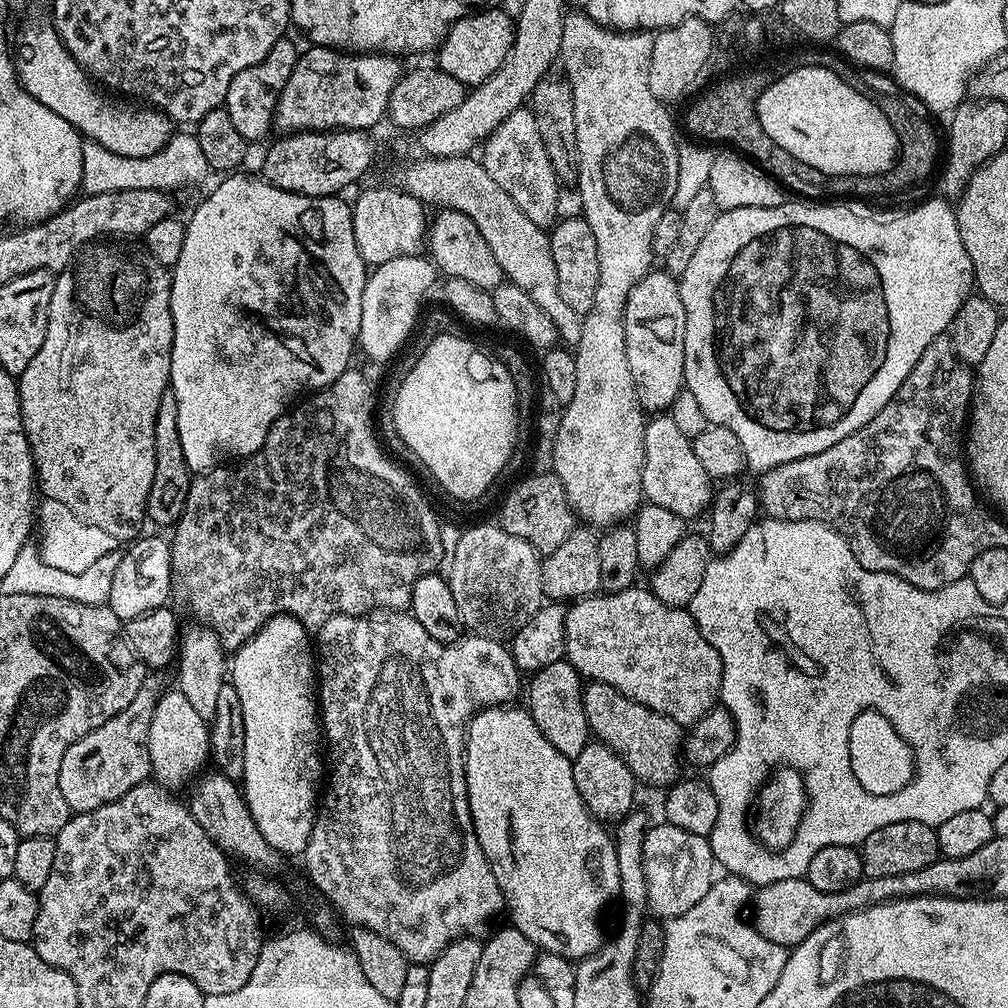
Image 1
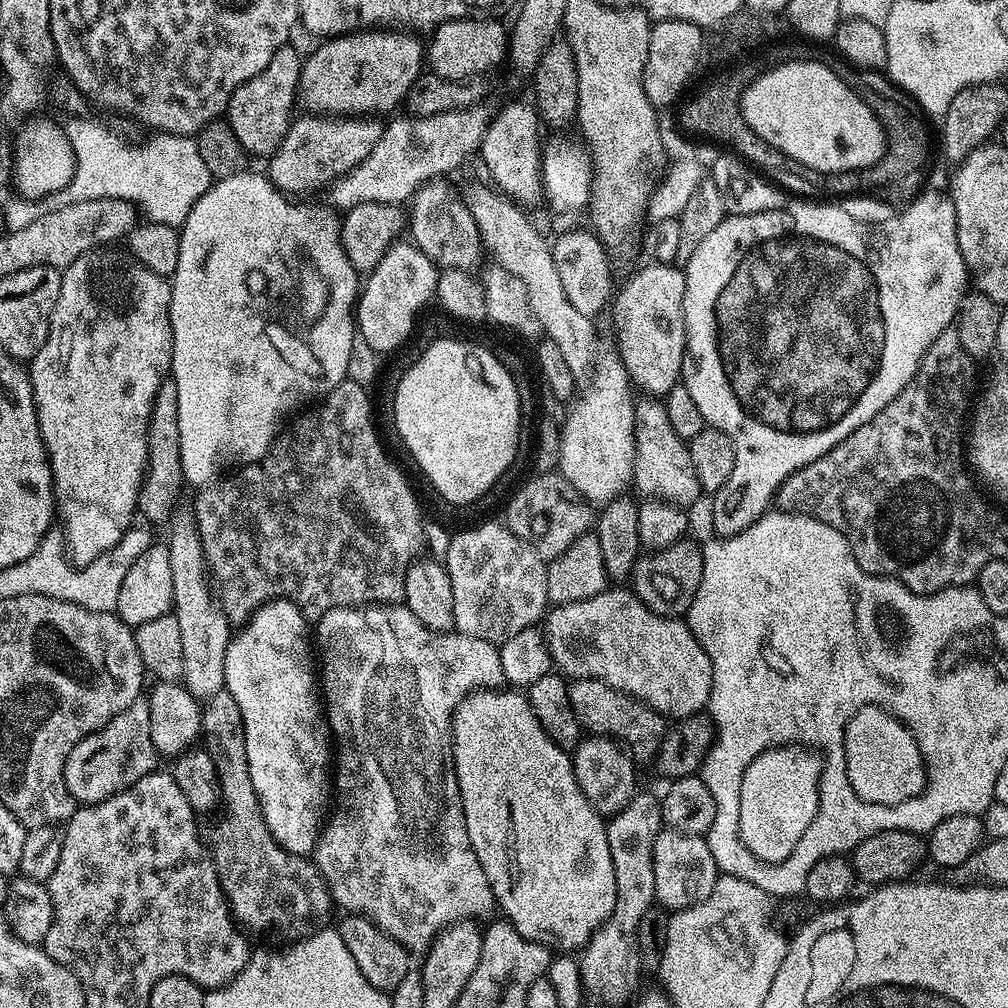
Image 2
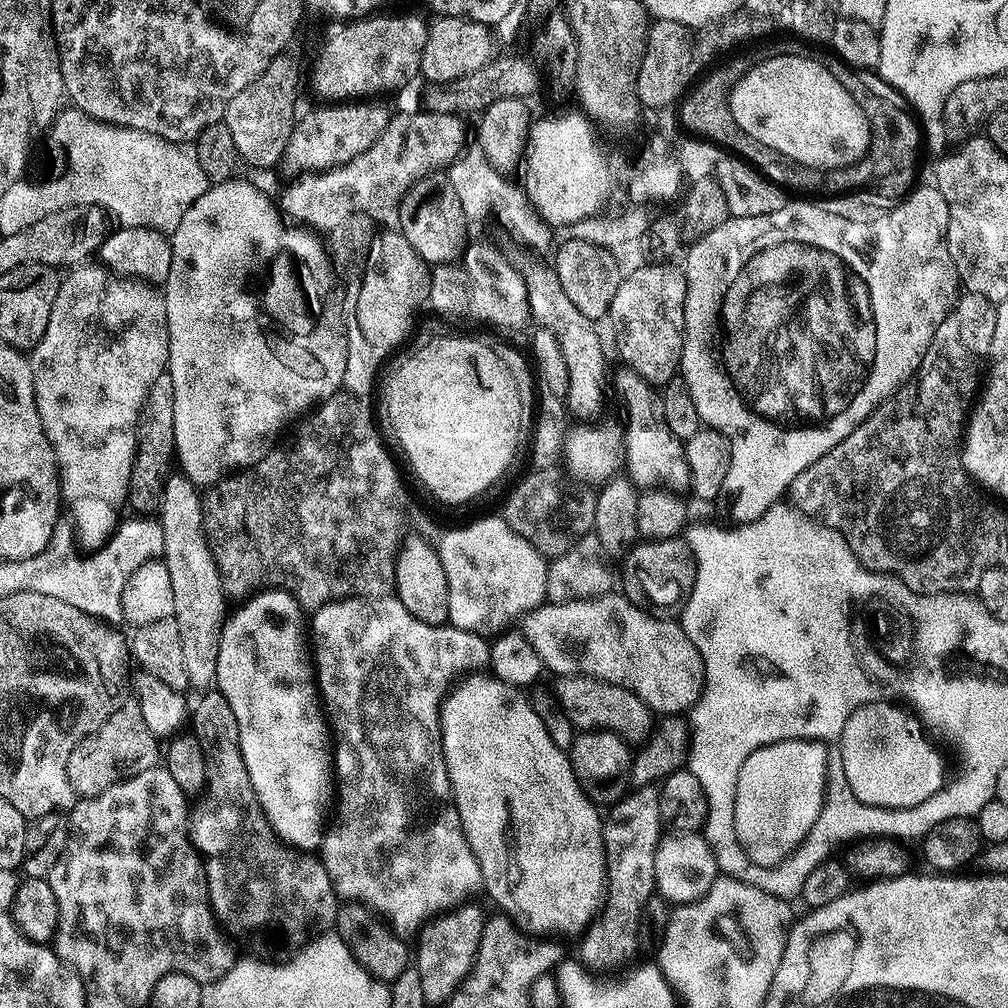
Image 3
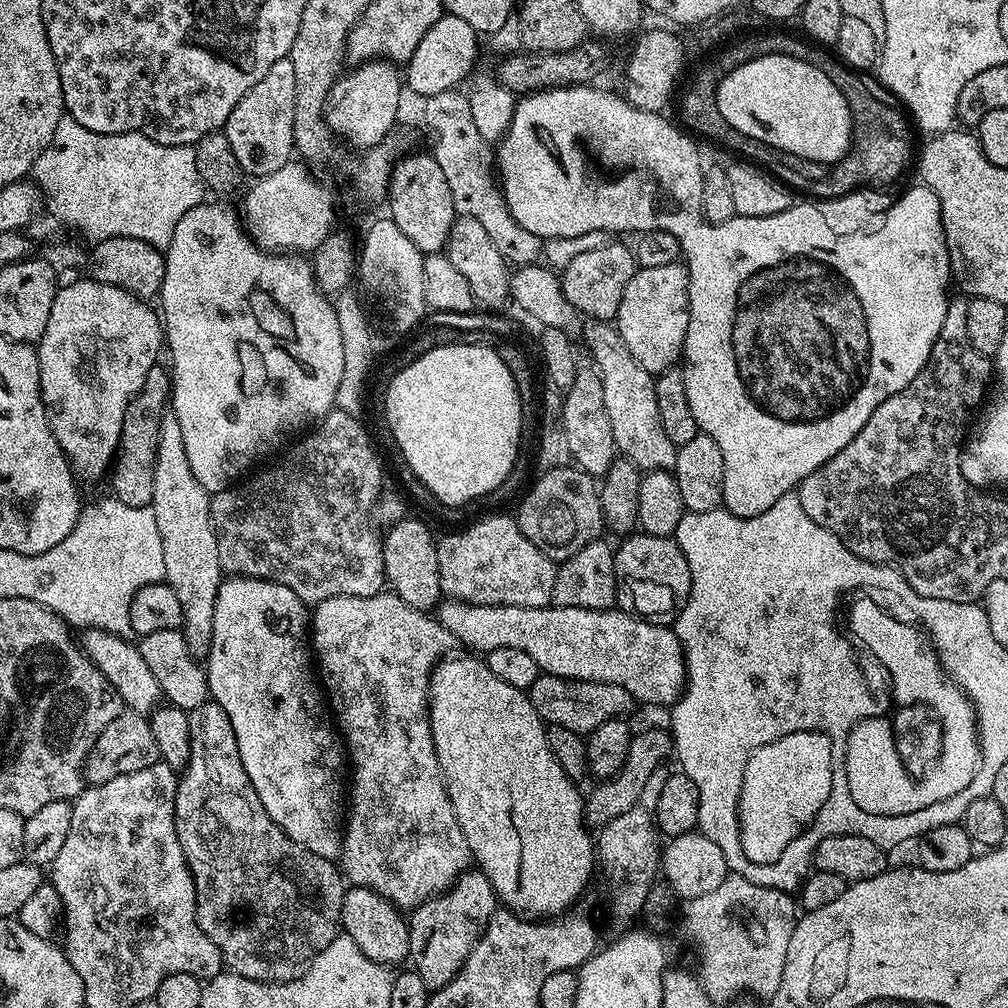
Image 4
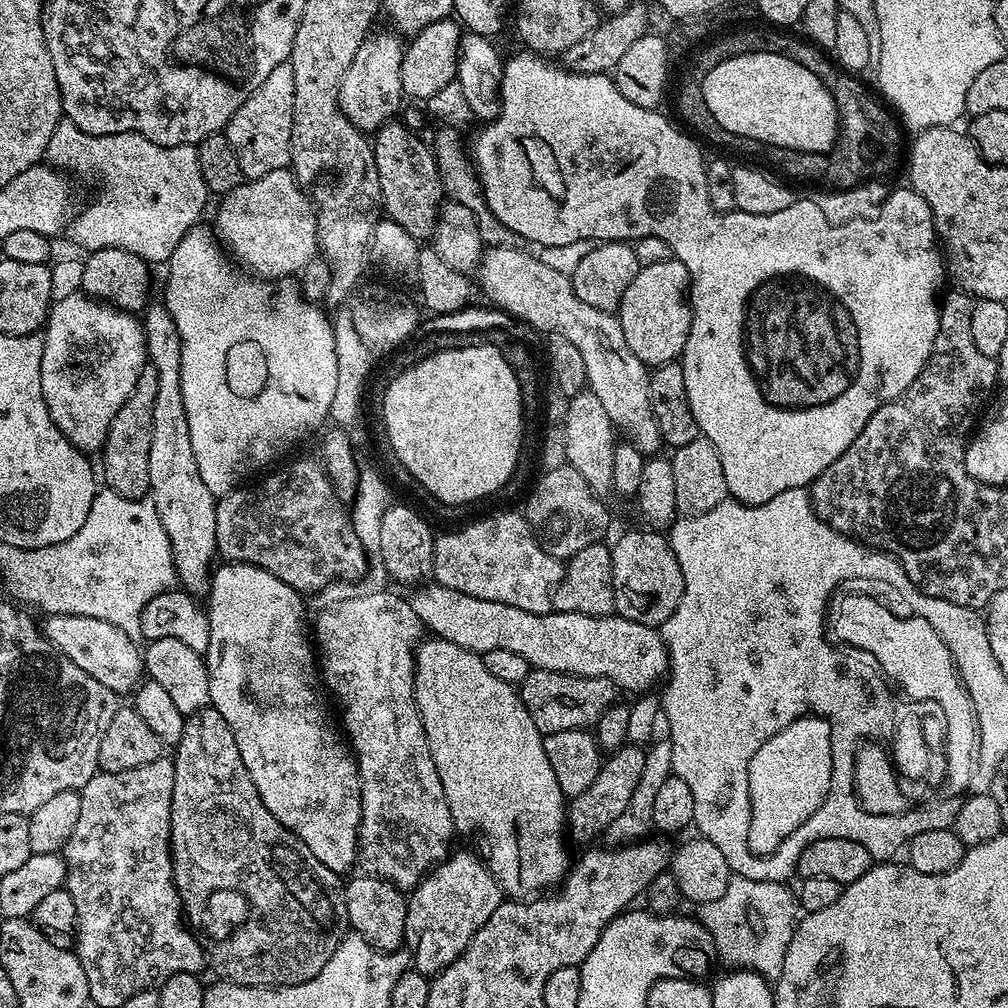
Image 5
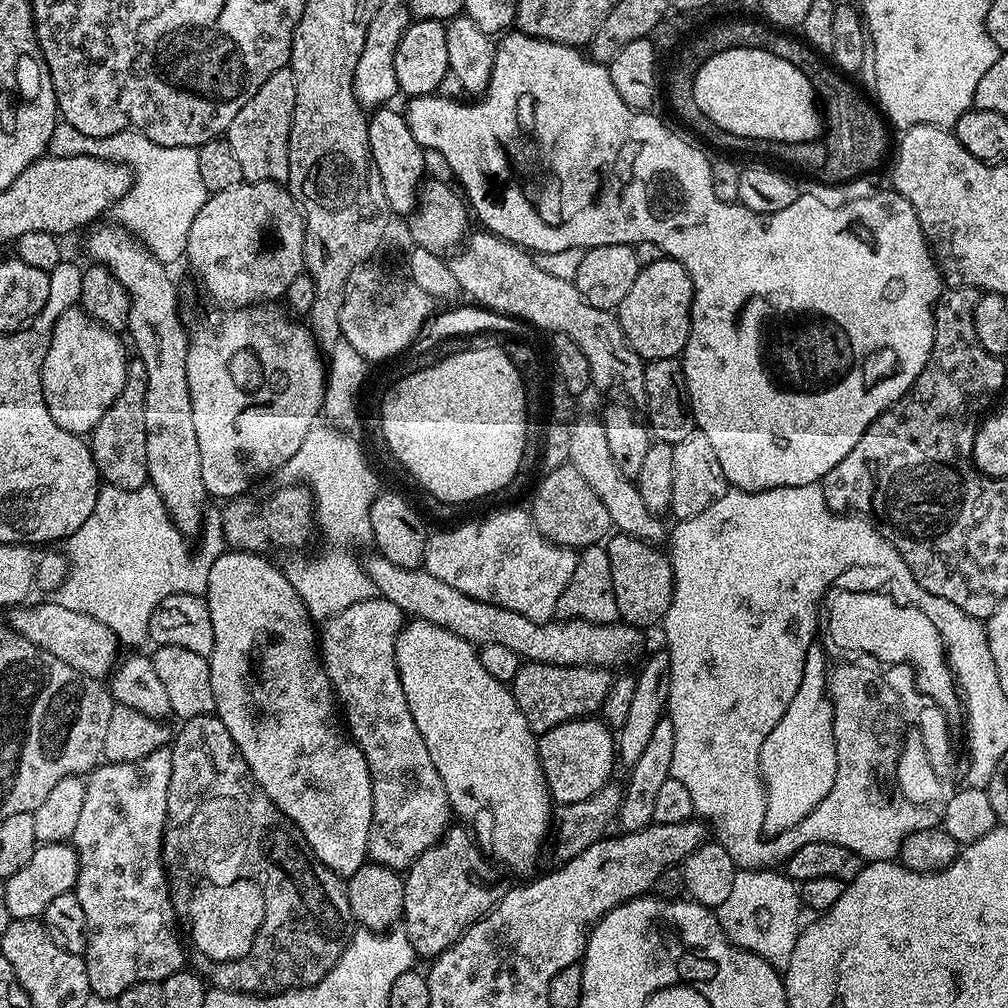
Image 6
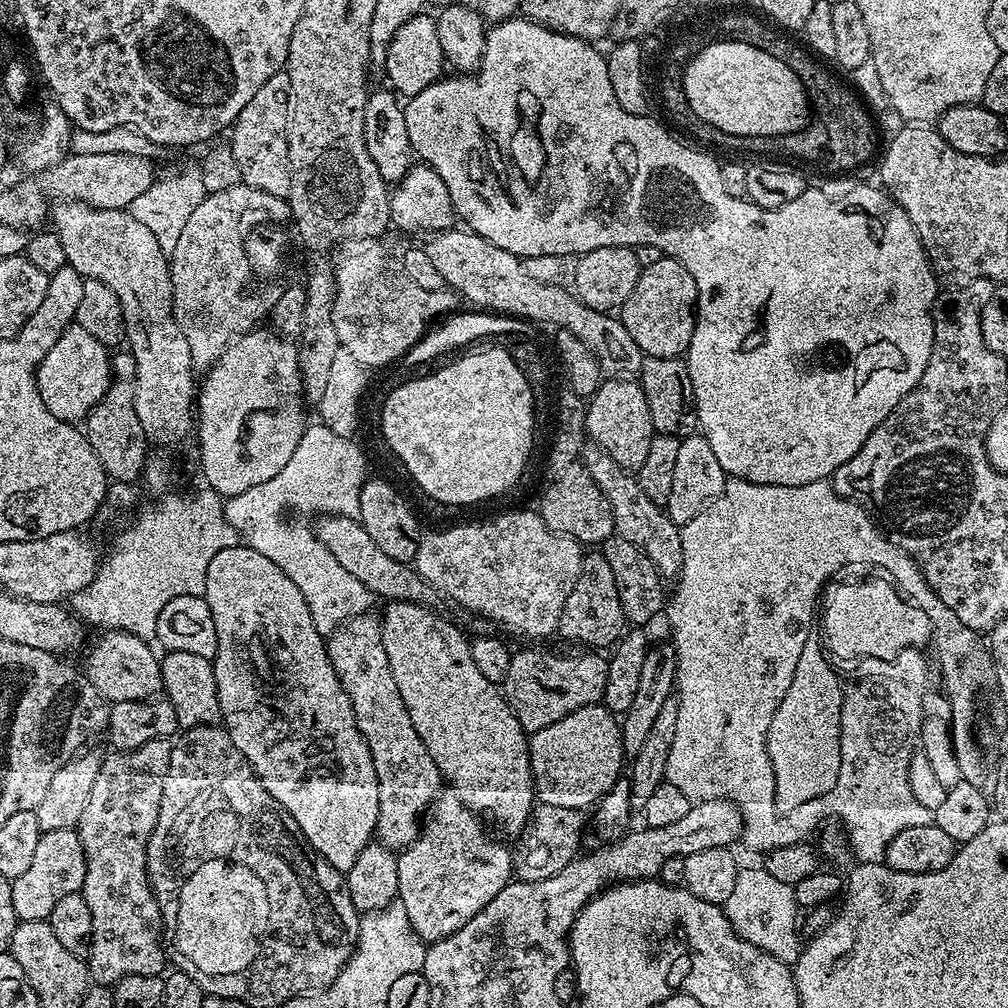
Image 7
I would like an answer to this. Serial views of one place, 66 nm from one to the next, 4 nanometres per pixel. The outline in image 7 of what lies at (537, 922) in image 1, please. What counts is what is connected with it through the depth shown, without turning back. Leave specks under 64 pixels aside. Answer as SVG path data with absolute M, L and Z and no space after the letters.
M394 600L387 605L384 616L380 620L380 641L386 650L386 658L390 662L390 670L394 674L394 682L398 686L398 694L402 694L402 702L406 706L406 710L410 714L410 722L414 722L414 730L418 730L418 738L422 738L422 742L426 746L426 750L430 750L430 758L434 758L434 766L438 766L441 777L450 783L451 791L456 793L462 803L475 812L477 816L485 821L497 824L502 831L513 838L519 837L523 833L528 821L532 819L532 811L537 803L536 789L532 782L532 767L530 766L530 758L528 757L528 736L524 728L518 722L518 718L510 710L508 701L504 699L504 693L497 685L492 684L478 671L478 666L474 666L474 658L472 657L472 646L469 637L464 637L460 633L460 628L456 624L451 624L444 616L439 616L436 612L431 612L428 606L417 602L411 604L405 600Z

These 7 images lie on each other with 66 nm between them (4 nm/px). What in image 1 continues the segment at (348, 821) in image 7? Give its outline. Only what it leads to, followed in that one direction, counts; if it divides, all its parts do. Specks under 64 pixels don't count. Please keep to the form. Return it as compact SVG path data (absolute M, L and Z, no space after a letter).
M272 616L230 656L230 683L238 690L246 726L242 793L258 830L285 857L299 857L306 850L318 808L316 787L322 784L318 668L308 636L309 629L296 616Z

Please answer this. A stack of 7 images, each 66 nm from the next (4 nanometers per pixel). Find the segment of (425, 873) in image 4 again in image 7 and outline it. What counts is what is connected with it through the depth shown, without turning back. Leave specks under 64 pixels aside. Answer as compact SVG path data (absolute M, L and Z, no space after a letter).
M372 614L350 618L332 631L326 643L328 657L334 666L334 672L338 674L338 682L342 682L342 690L350 694L358 730L362 738L366 738L366 746L370 746L370 758L374 758L374 774L378 774L378 822L375 839L393 850L409 848L416 841L425 812L442 791L442 777L438 766L434 766L434 758L430 758L430 750L426 750L422 738L418 738L414 722L410 722L402 694L398 694L386 650L380 641L380 620L372 617Z

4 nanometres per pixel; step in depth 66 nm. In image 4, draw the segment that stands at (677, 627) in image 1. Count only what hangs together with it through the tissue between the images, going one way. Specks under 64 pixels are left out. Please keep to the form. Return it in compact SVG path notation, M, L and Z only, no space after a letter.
M451 598L441 599L438 605L438 619L441 626L450 630L454 638L461 644L465 644L465 649L471 650L476 654L487 654L490 650L498 650L498 646L514 646L514 650L526 650L534 662L538 662L541 673L549 676L561 676L567 680L589 680L590 682L606 682L614 686L622 686L631 694L633 701L644 704L665 704L671 706L684 695L684 686L688 682L688 671L684 661L684 648L680 640L676 637L675 631L671 627L663 624L652 624L644 620L641 616L632 616L628 612L620 611L619 607L611 608L558 608L549 606L546 608L527 608L526 606L486 606L485 604L467 604L465 600L453 600Z

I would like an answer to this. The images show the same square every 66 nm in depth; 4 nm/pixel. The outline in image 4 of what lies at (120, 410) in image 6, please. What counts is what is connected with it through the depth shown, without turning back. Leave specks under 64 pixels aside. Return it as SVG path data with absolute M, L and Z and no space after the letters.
M157 366L150 370L150 374L146 374L146 382L142 382L142 390L138 390L138 394L128 404L116 455L110 465L111 495L117 500L126 502L126 506L147 508L154 498L154 466L158 454L158 430L162 426L162 418L169 407L171 394L172 377L169 369Z

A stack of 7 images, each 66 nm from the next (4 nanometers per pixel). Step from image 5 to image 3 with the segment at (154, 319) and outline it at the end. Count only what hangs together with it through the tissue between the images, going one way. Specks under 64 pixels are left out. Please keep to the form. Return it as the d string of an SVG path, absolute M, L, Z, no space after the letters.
M183 474L169 475L164 482L164 492L160 495L158 519L164 543L162 563L166 570L170 570L170 587L174 589L174 616L182 637L182 655L188 682L193 689L204 690L216 679L218 642L222 638L226 619L226 593L214 562L214 554L208 545L208 536L204 532L201 489Z

